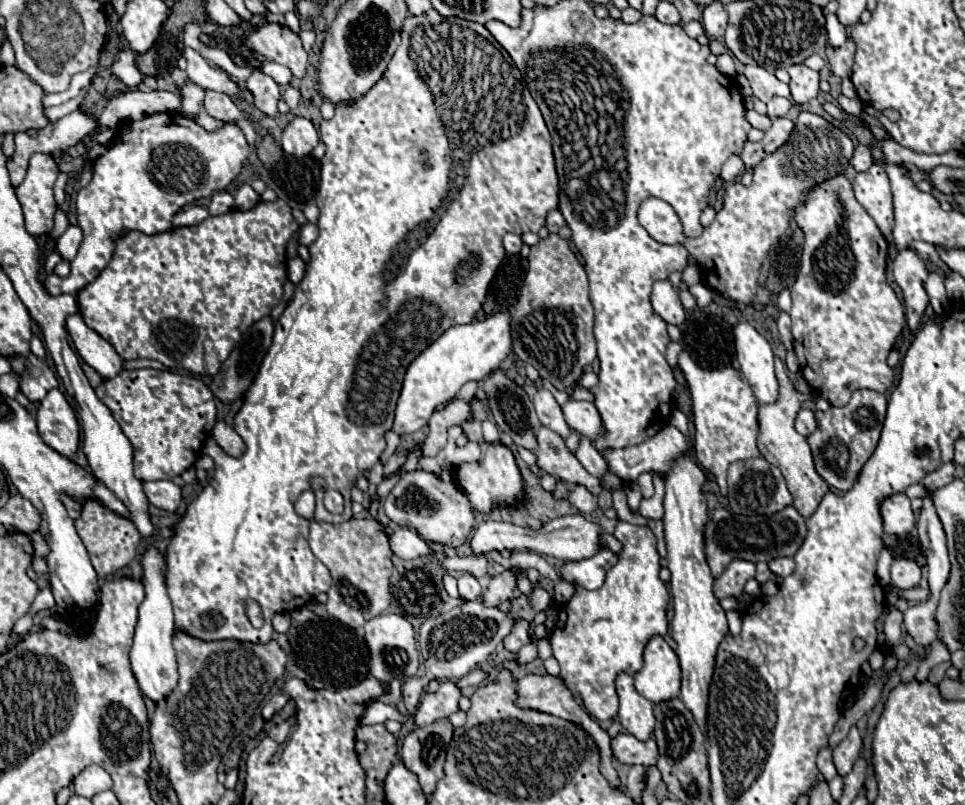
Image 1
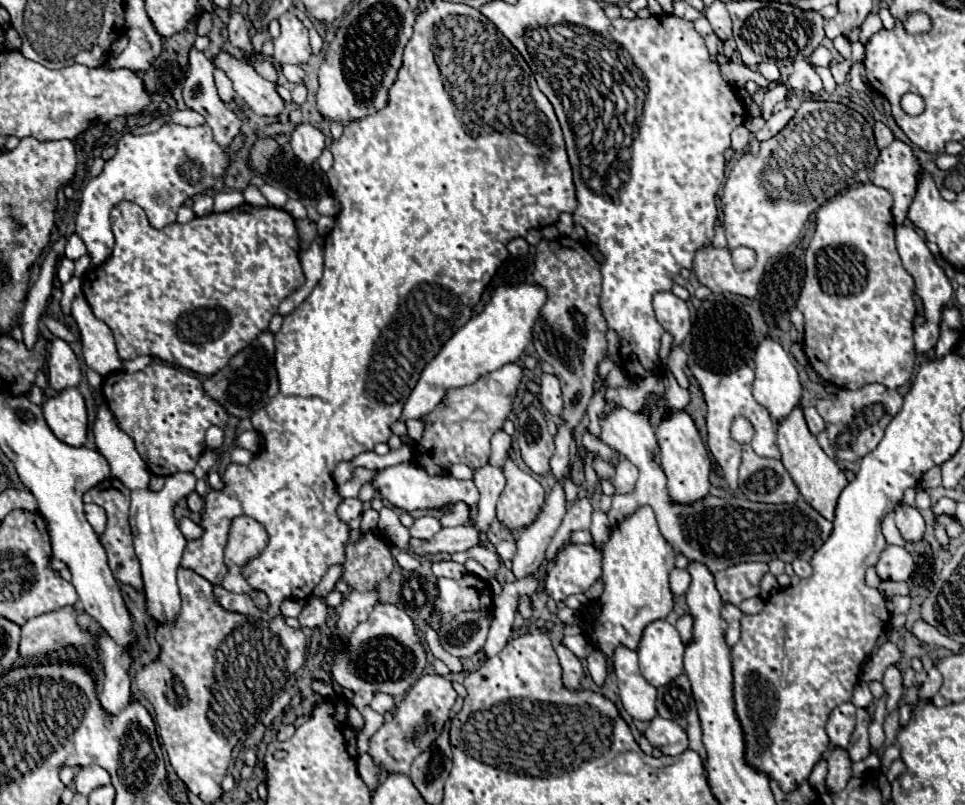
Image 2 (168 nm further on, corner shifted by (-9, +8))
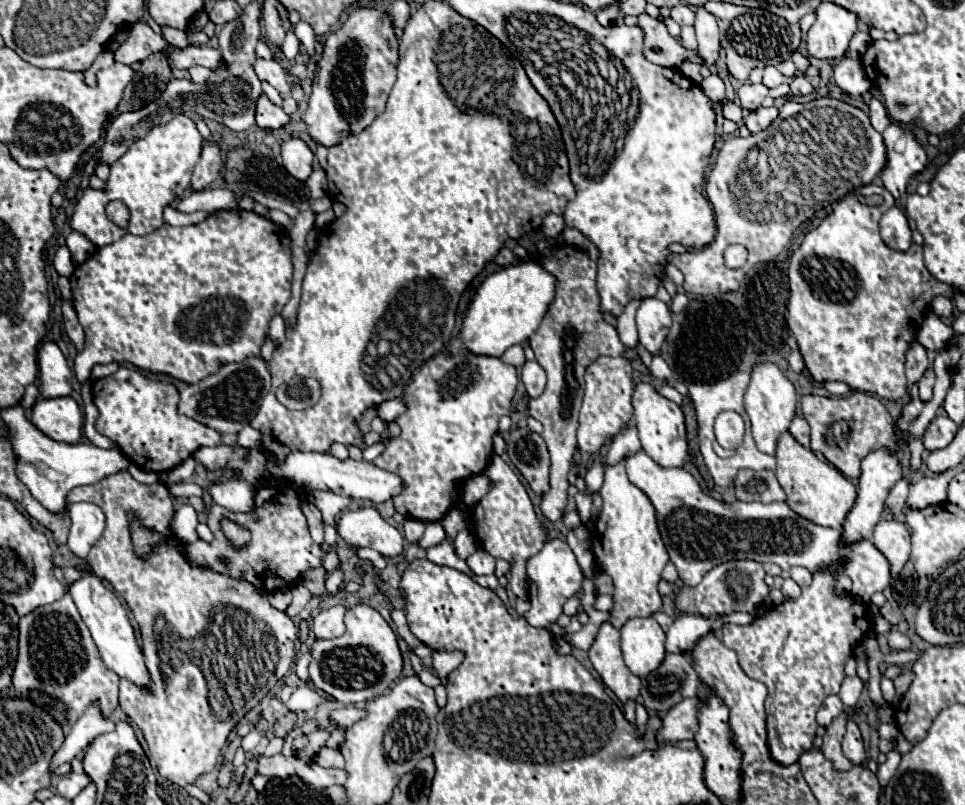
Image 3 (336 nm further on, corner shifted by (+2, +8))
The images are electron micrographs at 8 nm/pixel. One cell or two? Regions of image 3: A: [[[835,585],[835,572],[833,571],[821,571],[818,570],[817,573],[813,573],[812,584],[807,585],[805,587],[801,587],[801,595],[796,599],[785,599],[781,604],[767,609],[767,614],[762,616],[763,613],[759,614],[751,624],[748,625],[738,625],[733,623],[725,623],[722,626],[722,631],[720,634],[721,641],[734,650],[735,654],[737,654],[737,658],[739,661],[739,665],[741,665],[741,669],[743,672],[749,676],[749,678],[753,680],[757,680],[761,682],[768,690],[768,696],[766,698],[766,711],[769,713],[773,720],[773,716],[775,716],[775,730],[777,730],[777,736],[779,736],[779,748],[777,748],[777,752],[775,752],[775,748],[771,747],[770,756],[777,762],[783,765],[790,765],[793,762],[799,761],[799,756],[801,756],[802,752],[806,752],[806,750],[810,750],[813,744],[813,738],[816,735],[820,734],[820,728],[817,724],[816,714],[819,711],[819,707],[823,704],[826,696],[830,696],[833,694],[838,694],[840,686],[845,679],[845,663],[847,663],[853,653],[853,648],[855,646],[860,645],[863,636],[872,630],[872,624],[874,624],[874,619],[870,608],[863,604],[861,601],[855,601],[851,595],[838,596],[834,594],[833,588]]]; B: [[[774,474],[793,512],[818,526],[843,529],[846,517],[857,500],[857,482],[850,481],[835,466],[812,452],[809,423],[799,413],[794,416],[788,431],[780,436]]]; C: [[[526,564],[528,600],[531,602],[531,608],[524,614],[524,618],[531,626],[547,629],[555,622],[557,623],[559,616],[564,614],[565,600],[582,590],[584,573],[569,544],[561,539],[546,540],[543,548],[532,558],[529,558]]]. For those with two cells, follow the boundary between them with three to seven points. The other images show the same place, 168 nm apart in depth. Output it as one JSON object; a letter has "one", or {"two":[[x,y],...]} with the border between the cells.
{"A":"one","B":{"two":[[788,431],[804,447],[809,448]]},"C":"one"}

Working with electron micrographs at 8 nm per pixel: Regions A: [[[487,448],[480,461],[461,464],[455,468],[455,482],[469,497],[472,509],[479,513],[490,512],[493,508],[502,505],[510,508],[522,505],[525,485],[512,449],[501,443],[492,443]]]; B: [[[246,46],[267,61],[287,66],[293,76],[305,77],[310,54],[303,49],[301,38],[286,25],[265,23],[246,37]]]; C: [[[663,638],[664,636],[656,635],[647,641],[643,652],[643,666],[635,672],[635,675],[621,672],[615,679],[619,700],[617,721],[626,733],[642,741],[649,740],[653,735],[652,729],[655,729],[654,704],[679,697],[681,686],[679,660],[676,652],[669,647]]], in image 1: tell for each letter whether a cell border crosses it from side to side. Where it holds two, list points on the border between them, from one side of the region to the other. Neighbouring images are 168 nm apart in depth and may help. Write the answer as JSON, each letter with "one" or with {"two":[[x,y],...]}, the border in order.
{"A":"one","B":"one","C":{"two":[[634,675],[633,685],[635,690],[653,704]]}}

